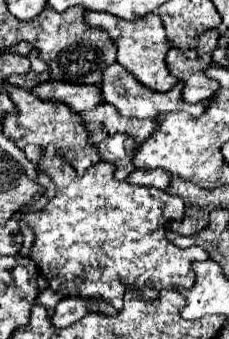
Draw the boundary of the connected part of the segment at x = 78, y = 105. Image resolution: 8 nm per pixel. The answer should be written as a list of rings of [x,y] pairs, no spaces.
[[[49,80],[31,90],[35,96],[49,100],[63,100],[75,112],[93,110],[97,104],[103,104],[103,96],[99,96],[99,88],[83,86],[83,84],[59,84],[57,80]]]

